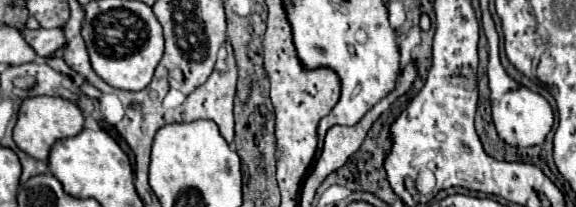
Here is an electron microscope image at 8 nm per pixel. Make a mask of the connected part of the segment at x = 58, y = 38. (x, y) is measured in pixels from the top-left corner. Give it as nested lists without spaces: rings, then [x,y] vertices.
[[[53,28],[53,30],[23,30],[21,32],[25,42],[41,56],[41,58],[49,58],[53,56],[53,52],[57,52],[59,48],[65,46],[65,34],[61,28]]]

